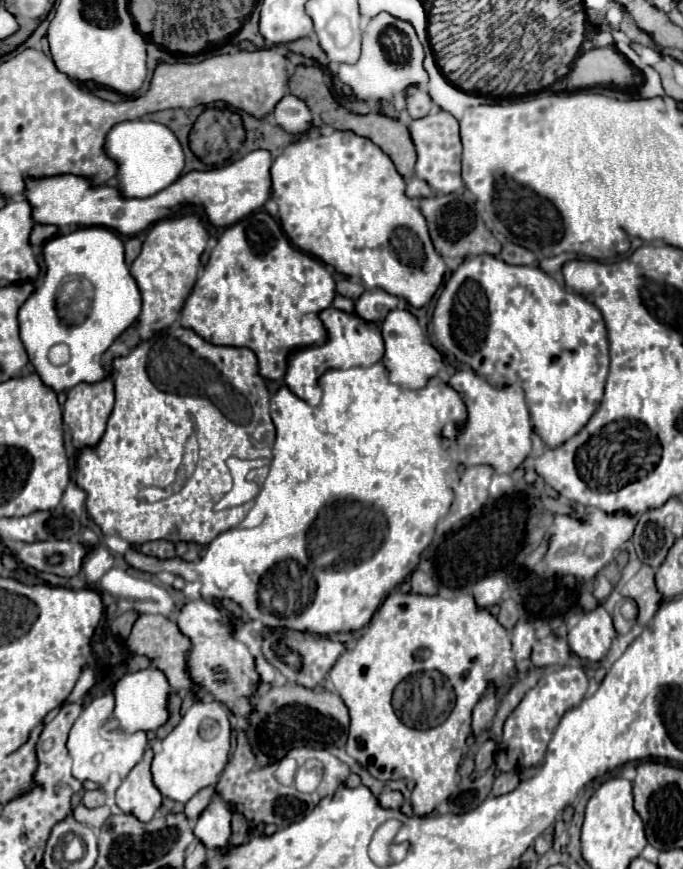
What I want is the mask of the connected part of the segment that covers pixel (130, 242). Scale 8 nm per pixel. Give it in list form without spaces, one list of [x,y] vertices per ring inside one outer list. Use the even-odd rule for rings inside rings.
[[[137,237],[127,239],[127,243],[125,243],[125,263],[131,265],[135,261],[135,257],[139,255],[139,251],[141,251],[141,241]]]

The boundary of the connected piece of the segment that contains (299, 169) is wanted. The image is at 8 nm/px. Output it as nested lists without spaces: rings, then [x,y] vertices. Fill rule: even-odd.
[[[335,131],[331,135],[319,135],[319,137],[311,137],[311,139],[301,139],[299,143],[291,143],[289,147],[285,147],[285,151],[273,161],[271,181],[273,181],[273,201],[279,205],[281,225],[285,229],[287,237],[293,241],[293,245],[297,245],[301,251],[321,259],[325,265],[333,265],[345,277],[361,279],[365,283],[365,287],[369,287],[369,289],[383,289],[389,295],[405,299],[415,309],[425,307],[433,299],[433,295],[437,293],[437,289],[439,289],[439,285],[441,285],[441,281],[445,277],[445,271],[447,271],[445,261],[433,249],[433,243],[431,243],[431,237],[429,237],[429,231],[427,231],[427,223],[425,223],[425,217],[421,215],[421,211],[417,207],[417,201],[413,201],[413,199],[409,199],[405,195],[405,181],[403,181],[403,177],[397,173],[395,165],[391,163],[391,159],[373,141],[367,141],[365,137],[359,137],[359,135],[351,133],[351,131]]]

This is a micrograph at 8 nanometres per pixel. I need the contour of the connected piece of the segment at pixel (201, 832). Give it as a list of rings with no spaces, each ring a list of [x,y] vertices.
[[[213,797],[205,811],[199,815],[193,825],[193,833],[207,849],[227,845],[231,837],[231,811],[219,797]]]

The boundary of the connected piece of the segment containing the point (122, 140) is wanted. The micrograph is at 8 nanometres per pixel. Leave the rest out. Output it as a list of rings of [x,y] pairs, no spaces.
[[[149,119],[117,123],[107,133],[105,155],[117,165],[117,189],[123,197],[151,197],[175,183],[183,171],[183,149],[179,139],[171,129]]]

